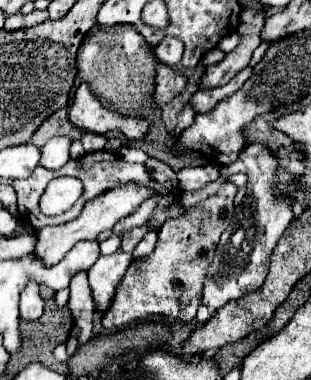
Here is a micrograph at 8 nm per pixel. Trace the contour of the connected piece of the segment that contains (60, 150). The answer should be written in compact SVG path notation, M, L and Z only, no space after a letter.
M53 137L47 141L47 145L41 149L41 161L39 165L51 171L61 169L69 161L69 147L71 139L69 137Z

